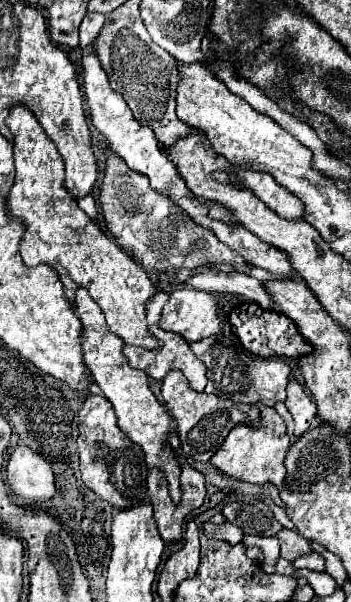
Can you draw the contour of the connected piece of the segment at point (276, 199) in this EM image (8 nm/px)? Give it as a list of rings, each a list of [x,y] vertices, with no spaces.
[[[234,167],[238,181],[242,181],[244,187],[252,189],[254,195],[264,201],[270,209],[274,209],[280,217],[286,217],[286,221],[302,221],[304,219],[304,209],[302,201],[288,193],[284,187],[280,187],[272,175],[252,171],[252,169],[240,169]]]

